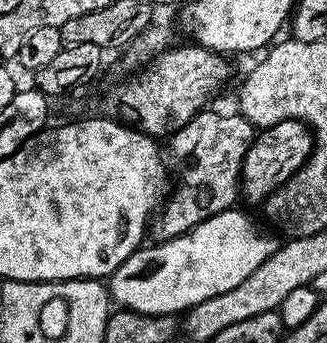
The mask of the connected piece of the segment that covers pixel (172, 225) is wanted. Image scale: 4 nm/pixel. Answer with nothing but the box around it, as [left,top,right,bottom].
[150,110,254,242]

